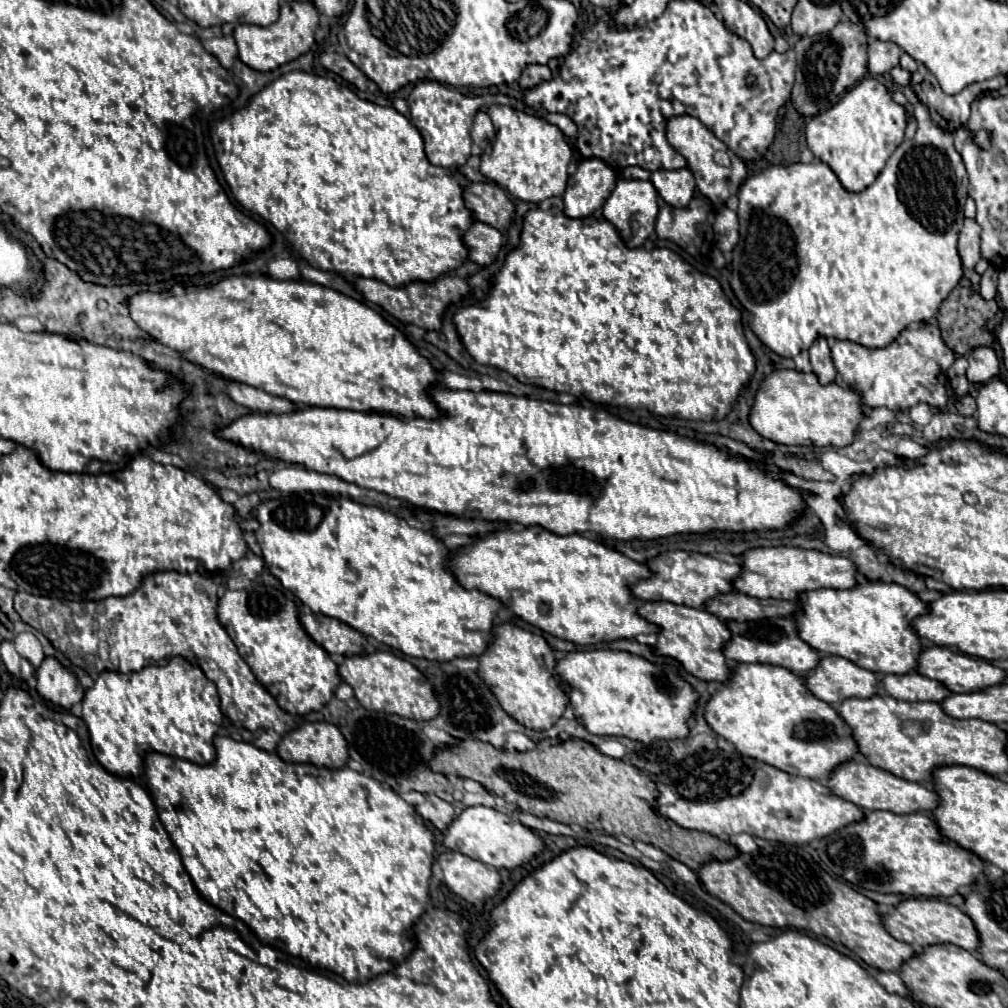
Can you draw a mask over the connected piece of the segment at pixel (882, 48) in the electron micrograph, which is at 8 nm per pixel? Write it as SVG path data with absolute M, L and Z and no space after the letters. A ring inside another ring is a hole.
M869 39L867 55L869 55L869 73L871 75L883 75L897 65L901 49L895 43Z

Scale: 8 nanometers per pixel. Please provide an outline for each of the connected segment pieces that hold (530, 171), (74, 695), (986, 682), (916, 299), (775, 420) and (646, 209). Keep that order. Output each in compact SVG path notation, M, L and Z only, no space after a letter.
M491 105L487 115L493 119L497 139L481 155L481 173L489 181L507 189L511 197L527 203L539 203L563 195L567 185L567 165L571 161L571 149L563 131L539 117L525 115L507 105Z
M47 657L37 669L37 693L67 711L83 701L83 689L75 675L53 657Z
M927 647L919 653L917 657L917 673L935 679L943 683L951 693L961 693L961 691L977 691L977 687L989 687L993 683L1003 683L1005 681L1005 671L999 667L993 667L985 659L975 659L963 653L953 653L945 647Z
M923 103L915 105L915 119L917 119L917 133L913 139L905 139L897 151L889 157L885 169L879 173L879 177L875 179L873 185L869 185L865 191L861 193L849 193L841 187L837 175L825 165L825 163L793 163L789 167L781 167L781 165L773 165L767 167L763 173L747 179L741 189L739 189L739 207L737 207L737 215L741 219L741 227L739 227L739 243L733 249L733 277L731 277L731 289L735 293L735 297L739 299L739 303L749 311L751 319L749 319L749 327L753 329L753 333L761 339L761 343L765 343L771 351L775 351L781 357L795 357L801 351L807 351L817 337L835 337L835 339L849 339L855 341L859 345L865 347L887 347L891 341L897 339L897 335L915 321L929 321L941 301L951 293L951 289L959 283L959 279L963 277L963 267L961 267L961 259L957 255L957 235L963 227L963 207L967 201L967 187L969 187L969 179L967 179L967 171L965 165L961 161L961 155L955 151L953 147L953 135L949 131L943 131L941 127L937 127L931 117L929 111Z
M781 369L767 375L757 389L749 423L761 437L783 445L845 447L853 441L861 417L861 399L851 387L841 387L837 383L819 385L813 373Z
M619 179L613 193L609 195L609 199L603 205L603 217L613 223L613 227L619 231L623 243L627 247L639 247L645 243L645 239L653 233L655 229L655 219L657 219L657 191L653 187L653 183L649 181L627 181L627 179Z

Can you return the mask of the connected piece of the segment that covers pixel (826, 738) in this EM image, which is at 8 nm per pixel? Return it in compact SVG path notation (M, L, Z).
M739 663L731 667L731 677L707 701L705 719L741 755L799 777L825 781L839 763L859 753L837 711L815 699L801 677L775 665Z

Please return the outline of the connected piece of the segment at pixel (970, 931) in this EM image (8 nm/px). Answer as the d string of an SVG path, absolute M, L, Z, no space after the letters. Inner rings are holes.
M915 897L903 899L895 907L893 913L881 915L881 921L883 921L883 927L887 929L887 933L891 937L905 941L907 945L913 947L913 951L921 951L933 943L953 943L961 949L975 951L975 947L979 943L973 921L963 911L959 911L957 907L953 907L945 901L939 901L939 899L915 899Z

